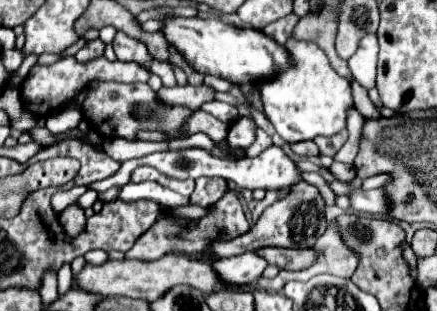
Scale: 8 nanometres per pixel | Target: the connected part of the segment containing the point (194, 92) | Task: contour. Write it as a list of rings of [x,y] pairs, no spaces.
[[[201,84],[201,86],[173,86],[173,88],[167,88],[163,86],[159,90],[159,98],[165,102],[165,104],[181,104],[181,106],[187,106],[187,108],[201,108],[203,102],[211,102],[215,98],[215,92]]]

